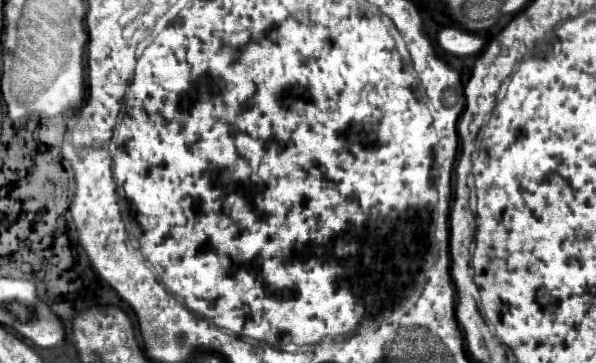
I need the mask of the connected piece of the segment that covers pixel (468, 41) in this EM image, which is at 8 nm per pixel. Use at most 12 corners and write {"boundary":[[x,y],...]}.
{"boundary":[[459,26],[443,28],[437,44],[453,56],[473,56],[485,48],[479,34]]}

